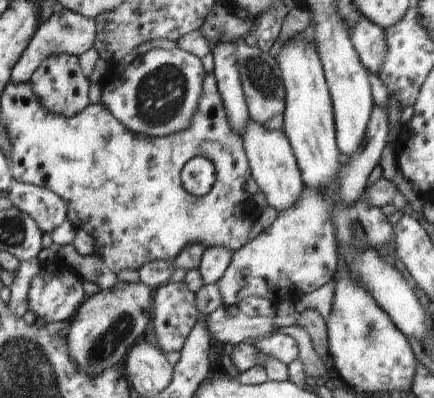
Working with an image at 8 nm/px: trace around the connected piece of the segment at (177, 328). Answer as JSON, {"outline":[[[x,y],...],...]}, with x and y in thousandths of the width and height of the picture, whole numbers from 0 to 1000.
{"outline":[[[387,706],[357,726],[350,746],[362,862],[376,882],[415,882],[461,789],[449,766],[449,736],[424,709]]]}

